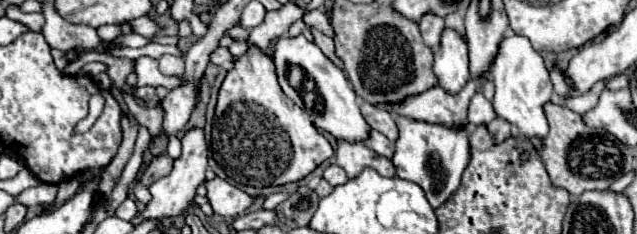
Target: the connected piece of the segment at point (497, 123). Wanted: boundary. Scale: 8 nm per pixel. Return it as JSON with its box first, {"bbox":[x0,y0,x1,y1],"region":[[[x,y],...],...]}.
{"bbox":[489,117,513,143],"region":[[[495,117],[495,119],[489,123],[489,131],[495,135],[495,141],[497,141],[497,143],[501,143],[505,137],[509,137],[509,135],[511,135],[513,125],[511,125],[511,123],[507,123],[505,119]]]}

